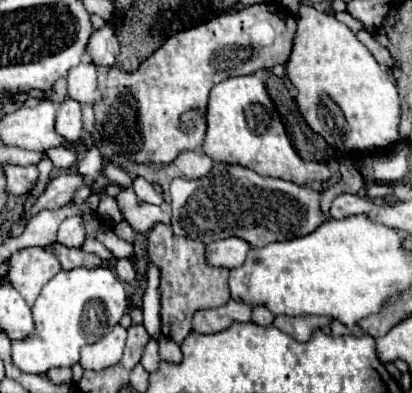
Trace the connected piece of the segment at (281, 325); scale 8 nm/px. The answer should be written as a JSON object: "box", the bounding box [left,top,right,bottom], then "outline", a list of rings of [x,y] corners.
{"box":[273,315,331,341],"outline":[[[277,315],[273,325],[277,329],[281,329],[283,333],[291,335],[293,339],[297,341],[307,341],[311,339],[311,333],[313,329],[319,329],[319,327],[325,327],[331,323],[331,317],[287,317],[287,315]]]}

